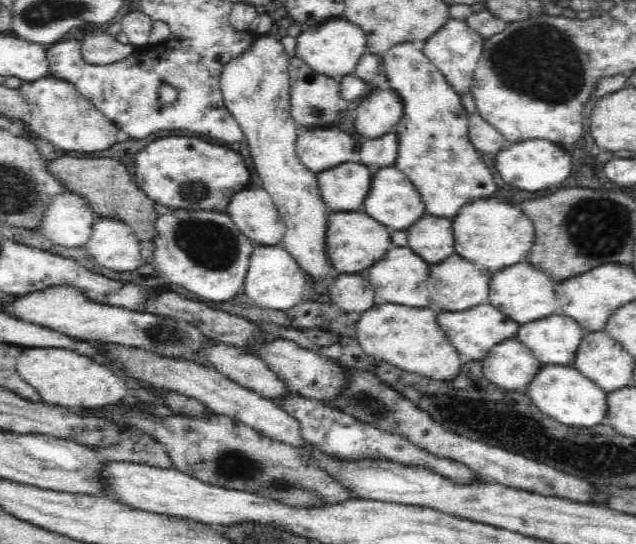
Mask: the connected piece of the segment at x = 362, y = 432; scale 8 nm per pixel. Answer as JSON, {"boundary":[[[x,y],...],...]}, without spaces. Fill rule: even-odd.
{"boundary":[[[289,392],[288,395],[278,395],[278,397],[270,400],[276,406],[286,410],[286,413],[294,416],[294,419],[298,421],[300,436],[302,436],[305,443],[317,445],[320,449],[323,449],[324,453],[336,459],[352,461],[352,459],[358,460],[364,459],[364,457],[373,457],[374,459],[391,459],[402,465],[423,465],[424,467],[429,467],[434,473],[443,475],[456,483],[470,483],[470,481],[476,481],[476,479],[480,478],[464,464],[459,464],[448,458],[438,458],[412,445],[410,442],[406,442],[406,439],[398,436],[398,434],[382,432],[316,399]]]}

